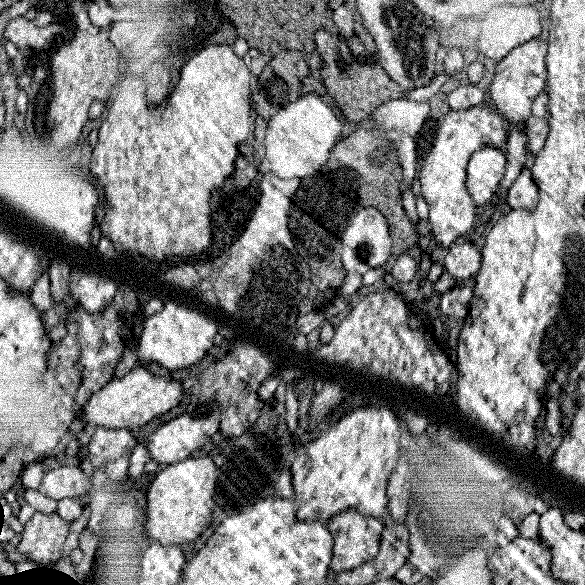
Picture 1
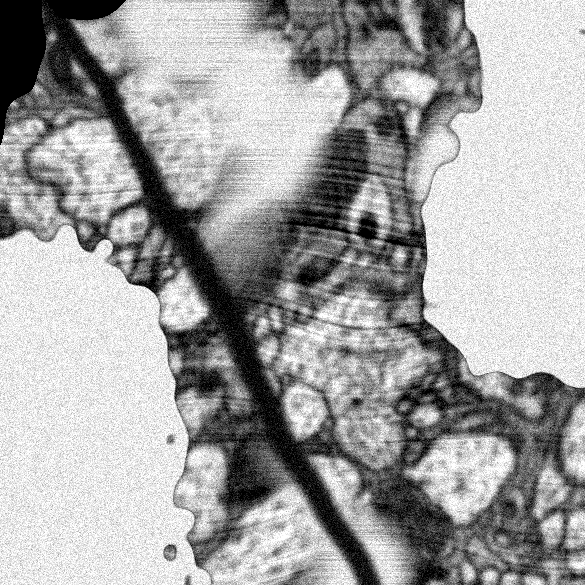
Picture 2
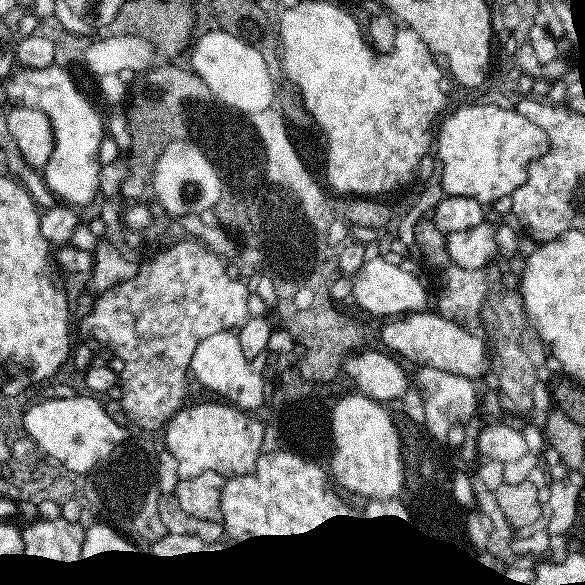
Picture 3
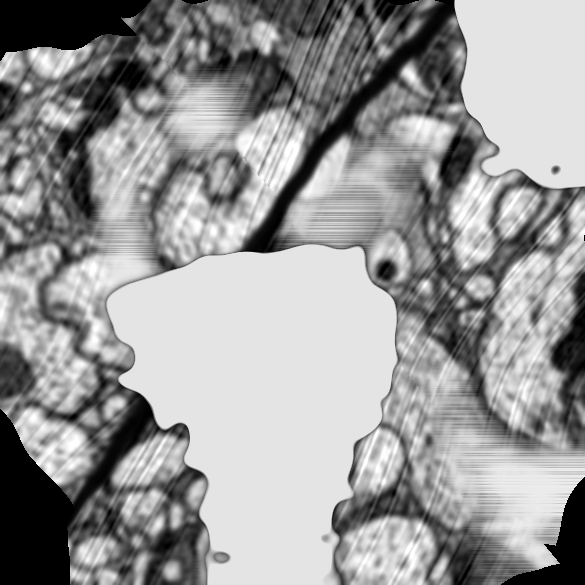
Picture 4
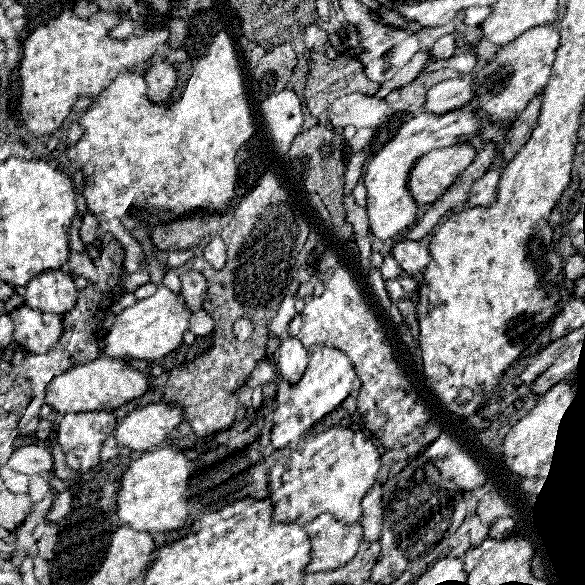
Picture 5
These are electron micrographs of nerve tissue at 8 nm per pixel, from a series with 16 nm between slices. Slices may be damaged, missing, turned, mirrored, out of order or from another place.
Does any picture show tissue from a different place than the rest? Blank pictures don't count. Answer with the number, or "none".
none

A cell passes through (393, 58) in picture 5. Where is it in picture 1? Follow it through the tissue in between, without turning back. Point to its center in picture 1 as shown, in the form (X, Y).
(409, 51)

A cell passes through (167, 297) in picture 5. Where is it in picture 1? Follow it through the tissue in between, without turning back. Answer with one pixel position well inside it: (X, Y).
(186, 331)

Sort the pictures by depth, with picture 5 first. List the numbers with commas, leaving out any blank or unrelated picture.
5, 3, 2, 4, 1

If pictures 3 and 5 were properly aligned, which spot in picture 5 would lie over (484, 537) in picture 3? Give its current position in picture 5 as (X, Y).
(42, 542)

